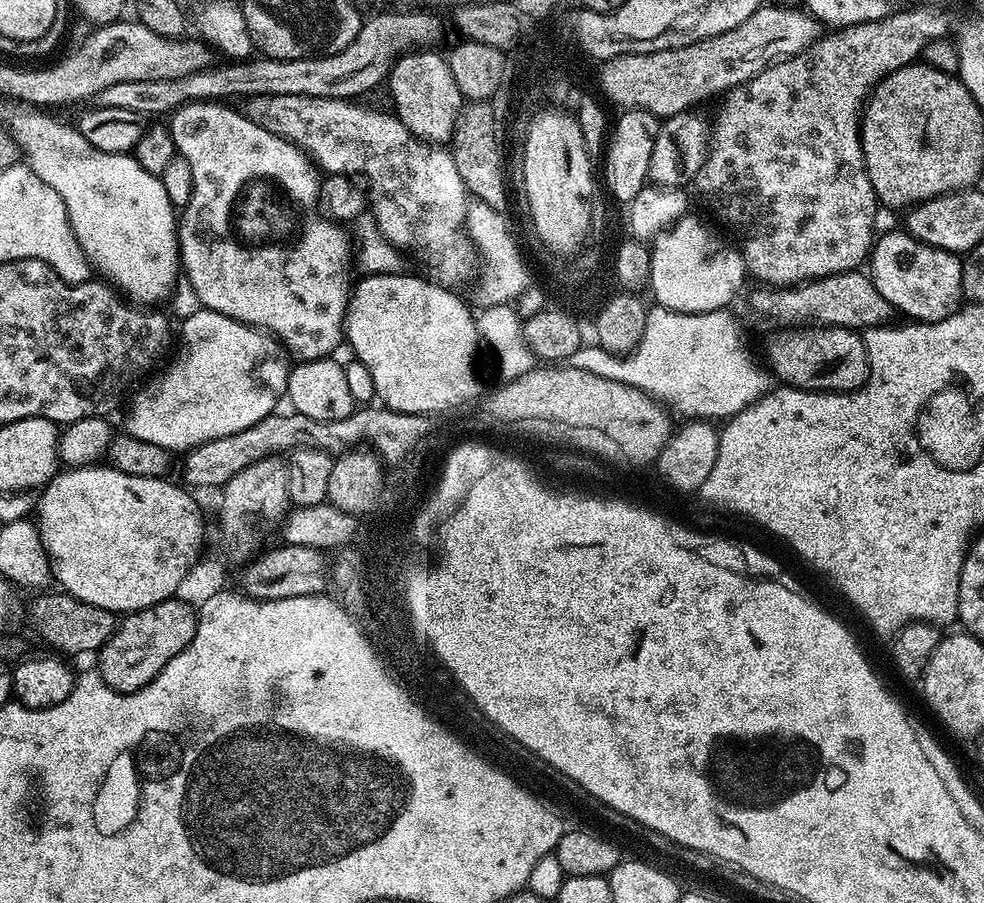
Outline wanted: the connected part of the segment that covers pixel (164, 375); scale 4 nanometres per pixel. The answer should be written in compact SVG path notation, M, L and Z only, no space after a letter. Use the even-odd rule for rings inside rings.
M203 306L183 317L181 324L184 325L180 328L180 349L172 365L165 372L157 371L149 384L141 383L131 393L132 409L123 428L127 435L142 438L142 442L154 442L154 446L162 446L170 454L184 454L206 442L214 442L214 438L238 434L238 430L246 430L246 426L254 426L254 422L262 422L262 418L273 415L277 411L276 403L288 391L290 371L284 345L261 329L251 328Z

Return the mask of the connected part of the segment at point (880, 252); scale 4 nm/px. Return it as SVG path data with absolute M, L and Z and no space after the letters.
M907 230L882 236L872 245L870 275L878 294L882 294L897 313L905 312L913 321L933 324L960 311L964 300L963 266L957 253L930 246Z

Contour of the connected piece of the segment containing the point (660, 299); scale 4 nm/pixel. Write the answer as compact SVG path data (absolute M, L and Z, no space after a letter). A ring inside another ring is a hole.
M687 216L657 236L651 247L651 278L650 292L653 292L657 305L680 313L708 313L729 307L734 296L746 281L743 253L718 238L704 223L694 216Z

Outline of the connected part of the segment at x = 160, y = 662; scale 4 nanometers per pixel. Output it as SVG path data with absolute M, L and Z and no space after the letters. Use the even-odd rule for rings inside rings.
M180 599L163 600L161 604L127 613L117 623L112 637L101 646L98 653L99 674L115 692L137 692L164 669L170 658L190 646L196 633L198 612Z

